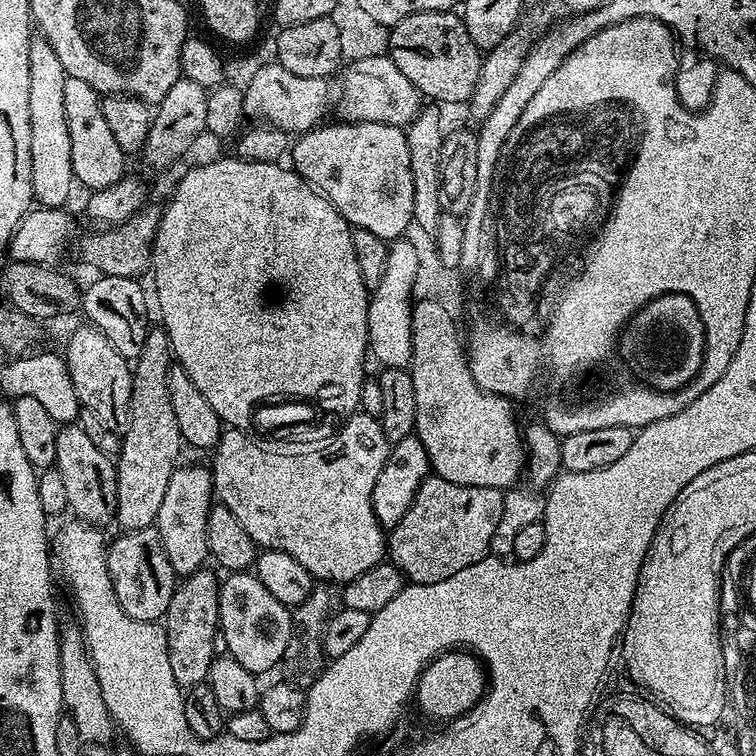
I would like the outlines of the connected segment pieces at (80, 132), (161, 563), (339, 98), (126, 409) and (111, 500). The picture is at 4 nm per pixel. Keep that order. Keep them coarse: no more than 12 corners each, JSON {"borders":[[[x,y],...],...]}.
{"borders":[[[82,78],[65,87],[70,154],[88,190],[114,186],[126,153]],[[155,527],[108,544],[116,600],[165,619],[178,577]],[[391,56],[339,69],[334,112],[407,129],[420,91]],[[97,328],[62,355],[83,407],[109,430],[130,422],[132,369]],[[76,422],[57,429],[54,467],[73,517],[110,524],[113,457]]]}

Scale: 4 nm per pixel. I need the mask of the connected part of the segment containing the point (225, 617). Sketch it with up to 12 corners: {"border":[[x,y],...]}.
{"border":[[252,572],[220,583],[227,653],[263,676],[283,658],[291,609]]}

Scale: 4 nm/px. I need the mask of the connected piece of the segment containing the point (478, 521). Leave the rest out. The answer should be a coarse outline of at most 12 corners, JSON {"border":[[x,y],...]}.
{"border":[[430,474],[387,533],[413,584],[492,551],[504,492]]}

